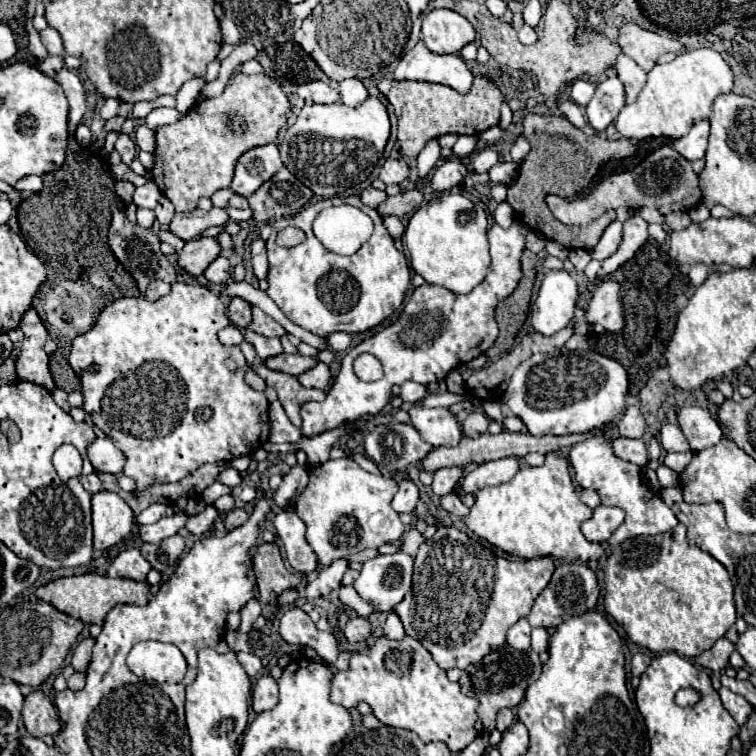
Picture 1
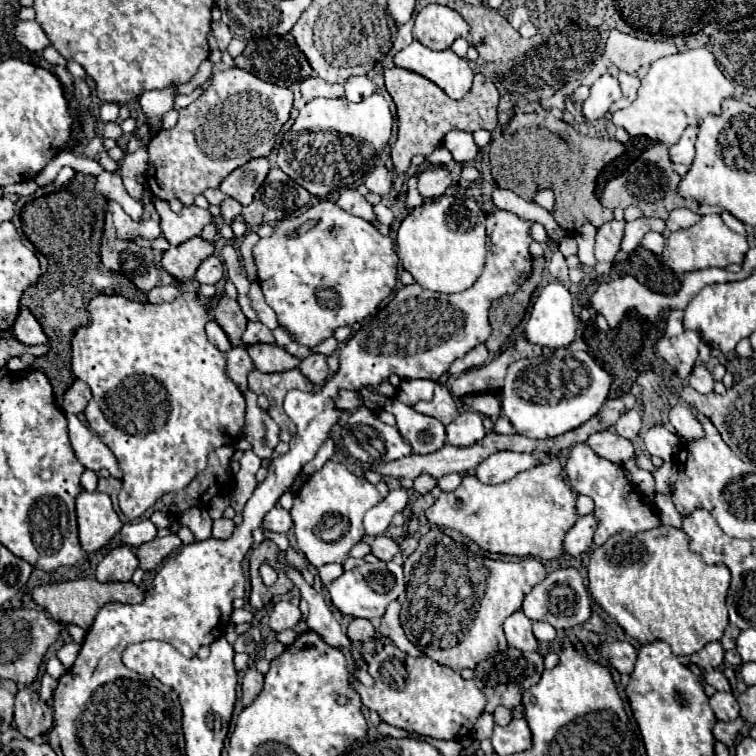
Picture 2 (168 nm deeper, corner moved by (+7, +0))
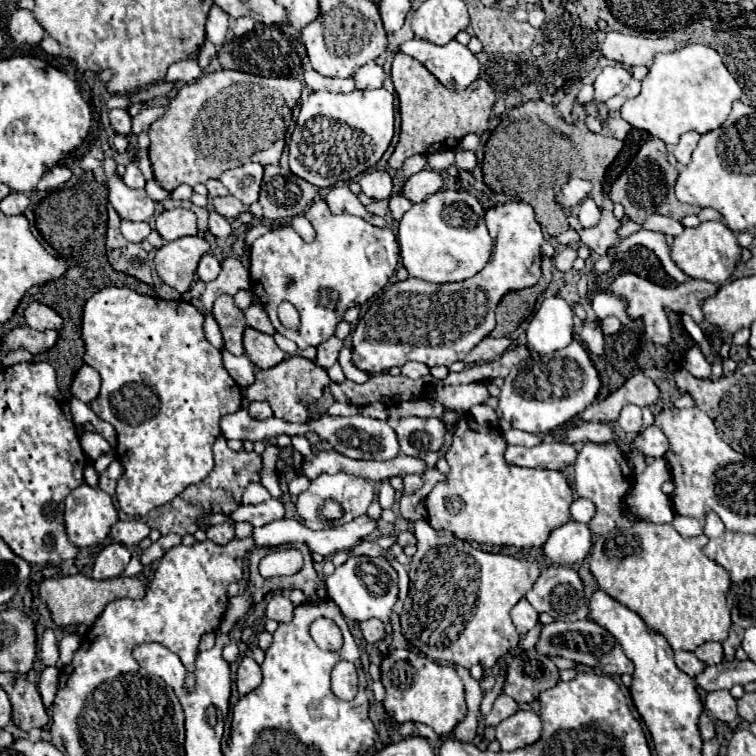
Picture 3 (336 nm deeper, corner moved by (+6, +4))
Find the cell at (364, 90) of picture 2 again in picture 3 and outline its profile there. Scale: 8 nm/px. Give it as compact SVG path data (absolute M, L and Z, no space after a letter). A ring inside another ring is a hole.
M371 62L371 64L365 64L361 66L357 72L355 72L355 84L359 90L369 90L369 88L381 88L383 86L383 80L385 80L385 72L383 72L383 66Z

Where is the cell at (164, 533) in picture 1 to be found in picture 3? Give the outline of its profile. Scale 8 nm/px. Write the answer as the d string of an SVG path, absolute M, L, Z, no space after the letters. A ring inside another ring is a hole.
M119 520L111 526L111 538L125 546L137 546L143 538L147 538L151 528L143 520Z

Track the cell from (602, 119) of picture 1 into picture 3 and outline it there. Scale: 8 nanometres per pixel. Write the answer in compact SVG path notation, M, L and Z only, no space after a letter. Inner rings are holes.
M613 64L603 68L603 72L595 80L595 100L607 102L611 96L619 94L631 80L631 72L621 64Z

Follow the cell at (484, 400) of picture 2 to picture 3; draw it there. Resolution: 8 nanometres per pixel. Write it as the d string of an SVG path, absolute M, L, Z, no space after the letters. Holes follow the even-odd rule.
M471 382L463 386L445 386L445 388L435 388L431 394L439 404L457 410L457 412L467 412L475 404L485 404L489 398L487 386L483 382Z

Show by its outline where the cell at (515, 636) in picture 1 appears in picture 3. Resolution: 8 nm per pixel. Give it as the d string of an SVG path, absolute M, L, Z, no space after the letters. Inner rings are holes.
M521 598L521 600L513 606L513 610L511 610L511 618L513 618L513 624L515 624L517 632L519 632L521 636L525 636L525 634L537 624L539 614L537 614L537 610L535 610L525 598Z

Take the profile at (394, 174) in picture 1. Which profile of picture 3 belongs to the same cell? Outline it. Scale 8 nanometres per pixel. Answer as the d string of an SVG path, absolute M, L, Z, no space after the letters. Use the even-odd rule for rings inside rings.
M367 170L359 176L359 186L363 190L363 194L367 194L373 200L389 200L391 192L393 192L393 180L387 172L381 170Z

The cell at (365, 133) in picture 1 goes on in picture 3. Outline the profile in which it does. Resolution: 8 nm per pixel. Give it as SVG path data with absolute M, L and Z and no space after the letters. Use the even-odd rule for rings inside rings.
M385 88L377 90L353 90L349 94L331 92L311 92L311 96L301 104L301 112L289 142L289 168L299 178L311 182L317 188L329 188L337 182L347 182L375 166L393 138L393 94Z

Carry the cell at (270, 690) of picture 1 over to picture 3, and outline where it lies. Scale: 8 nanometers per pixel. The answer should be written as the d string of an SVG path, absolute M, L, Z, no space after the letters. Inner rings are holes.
M245 656L245 658L241 660L241 664L239 664L239 668L237 668L237 676L235 676L237 692L239 692L241 696L249 694L251 690L255 690L255 688L261 684L261 678L263 678L263 676L261 676L259 664L257 664L253 658Z

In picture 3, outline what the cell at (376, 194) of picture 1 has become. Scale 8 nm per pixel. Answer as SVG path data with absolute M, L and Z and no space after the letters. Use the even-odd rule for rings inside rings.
M335 186L327 192L325 196L325 202L329 206L329 210L333 214L343 214L343 212L349 212L349 214L355 214L355 216L361 216L365 218L367 222L371 222L373 226L379 226L379 228L385 228L387 222L385 218L379 218L379 216L373 216L365 210L365 206L359 202L359 198L347 188L347 186Z

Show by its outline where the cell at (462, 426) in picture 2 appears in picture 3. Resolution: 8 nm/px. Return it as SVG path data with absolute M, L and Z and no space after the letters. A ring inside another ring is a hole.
M461 414L461 420L453 432L453 444L447 452L447 462L451 472L443 482L437 482L435 488L427 496L427 522L437 530L449 530L457 538L479 544L495 544L495 546L517 546L517 548L541 548L545 544L545 536L561 524L571 520L569 504L573 502L571 488L565 476L557 470L535 470L511 466L505 460L505 440L493 426L477 424L469 414Z

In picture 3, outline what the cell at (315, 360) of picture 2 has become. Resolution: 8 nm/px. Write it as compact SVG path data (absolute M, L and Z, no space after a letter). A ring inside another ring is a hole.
M331 336L327 342L323 342L323 344L317 346L315 364L319 364L325 370L331 368L337 362L337 356L339 356L341 348L343 348L343 340L339 340L337 336Z

